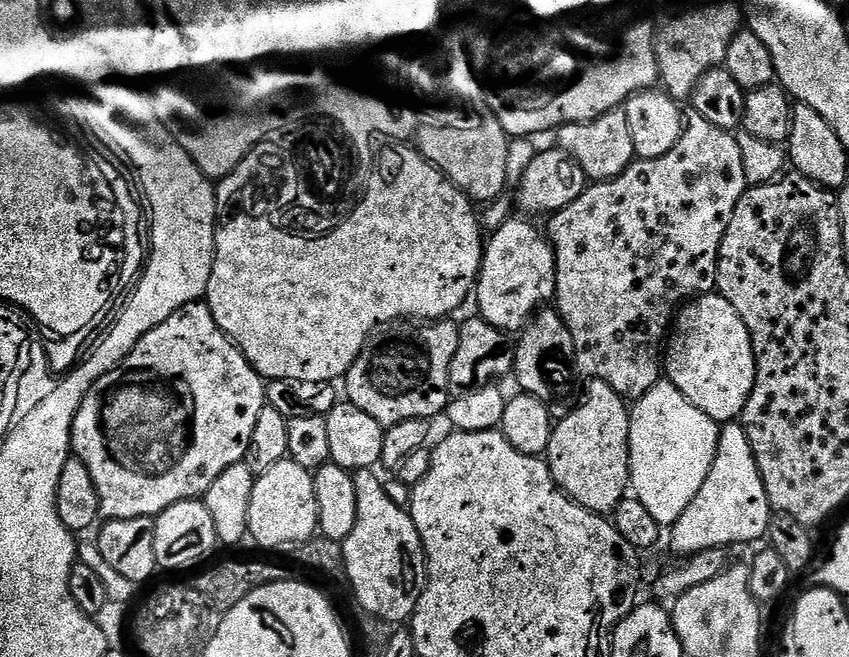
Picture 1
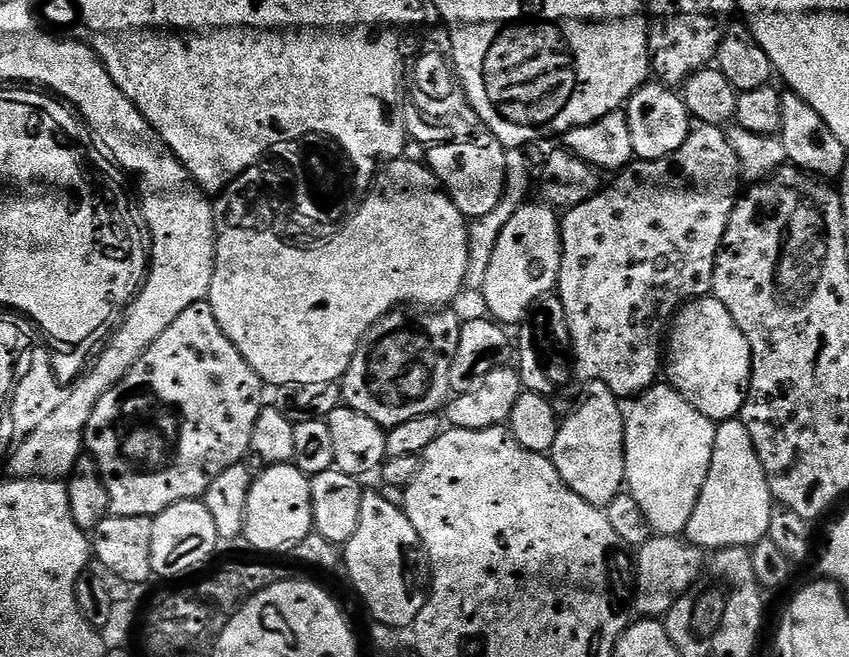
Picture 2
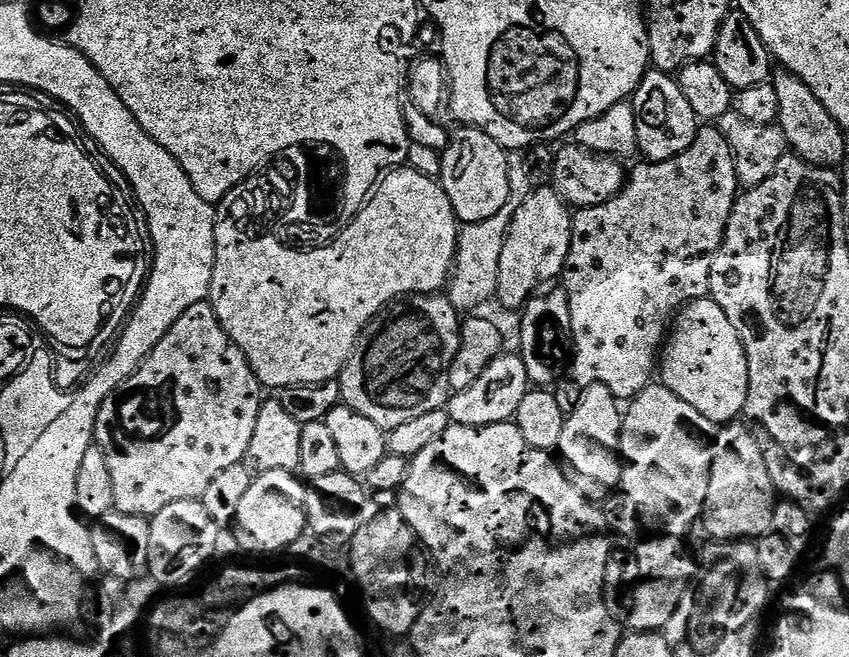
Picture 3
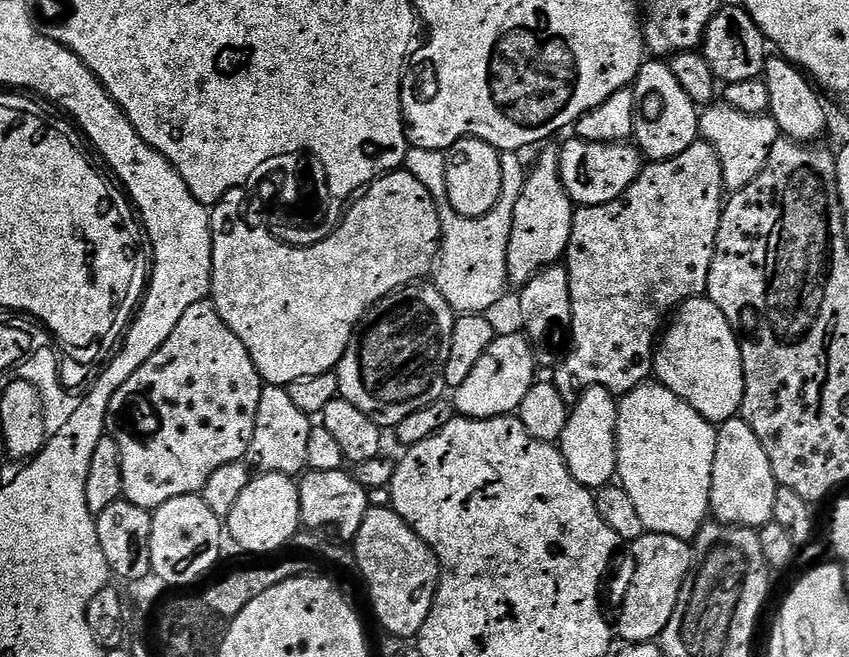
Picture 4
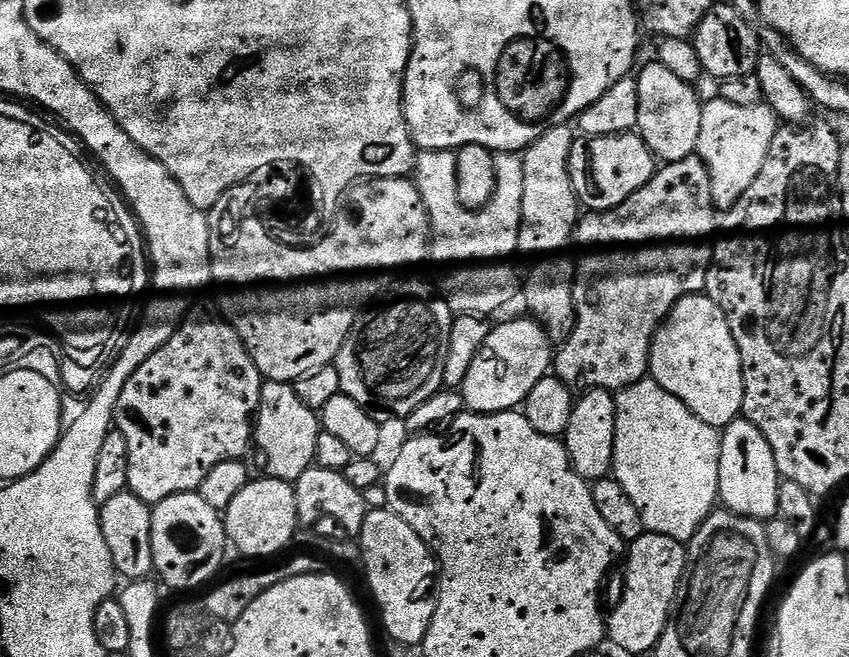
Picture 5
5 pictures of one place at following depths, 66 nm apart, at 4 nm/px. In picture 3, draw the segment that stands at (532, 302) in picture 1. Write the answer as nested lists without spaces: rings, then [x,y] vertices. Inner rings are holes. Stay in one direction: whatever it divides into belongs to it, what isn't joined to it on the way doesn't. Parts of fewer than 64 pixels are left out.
[[[536,186],[529,192],[522,206],[518,206],[512,215],[508,233],[502,242],[502,259],[498,262],[495,294],[495,299],[500,300],[502,307],[523,309],[541,289],[563,277],[564,269],[568,267],[572,241],[572,218],[569,205],[565,204],[555,188]]]

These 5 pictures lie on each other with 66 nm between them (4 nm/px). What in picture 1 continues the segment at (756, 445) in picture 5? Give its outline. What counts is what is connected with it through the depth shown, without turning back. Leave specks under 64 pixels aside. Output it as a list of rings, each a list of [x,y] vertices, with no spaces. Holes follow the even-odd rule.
[[[729,422],[720,429],[720,441],[710,474],[702,482],[702,490],[694,497],[694,502],[686,506],[682,518],[671,525],[672,548],[687,558],[702,550],[711,548],[731,549],[732,544],[748,544],[751,540],[764,540],[768,534],[768,523],[774,513],[768,502],[766,486],[750,446],[750,438],[744,425]]]

